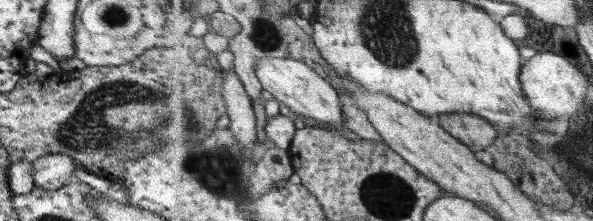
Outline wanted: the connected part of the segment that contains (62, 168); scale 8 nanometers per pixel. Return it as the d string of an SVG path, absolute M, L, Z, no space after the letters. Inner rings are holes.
M61 153L40 156L31 161L33 184L45 190L58 189L61 185L73 179L72 171L76 171L76 169L75 161L69 155Z

